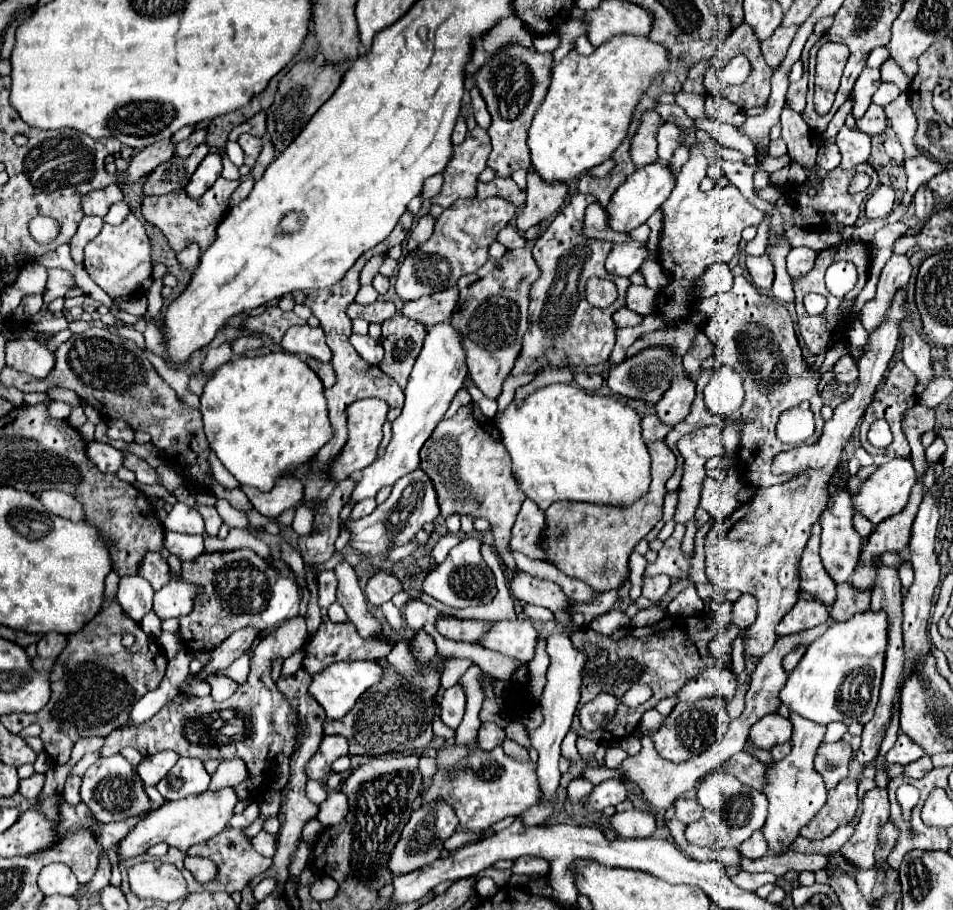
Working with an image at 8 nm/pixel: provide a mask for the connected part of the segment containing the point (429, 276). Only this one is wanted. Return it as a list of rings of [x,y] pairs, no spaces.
[[[493,195],[485,201],[461,199],[447,207],[435,221],[435,231],[429,241],[411,251],[397,273],[395,291],[403,301],[413,301],[423,295],[431,295],[443,289],[453,287],[459,277],[475,273],[489,259],[489,245],[497,239],[499,229],[511,223],[517,207],[499,195]]]

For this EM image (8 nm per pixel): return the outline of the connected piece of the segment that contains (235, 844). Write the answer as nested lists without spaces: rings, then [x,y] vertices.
[[[225,827],[225,831],[221,831],[213,839],[209,839],[205,843],[197,843],[197,845],[187,849],[187,855],[203,855],[203,857],[213,859],[219,865],[219,879],[215,879],[213,883],[201,885],[201,889],[205,889],[205,891],[227,891],[227,893],[243,891],[255,875],[261,875],[269,869],[271,859],[259,855],[251,845],[251,837],[247,837],[243,831],[245,829],[239,829],[239,827]]]

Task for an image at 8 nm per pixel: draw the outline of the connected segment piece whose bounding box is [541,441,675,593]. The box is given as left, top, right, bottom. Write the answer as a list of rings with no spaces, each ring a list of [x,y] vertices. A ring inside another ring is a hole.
[[[665,441],[649,443],[651,465],[651,489],[635,505],[627,509],[601,507],[593,503],[553,503],[545,511],[545,529],[541,547],[545,547],[547,561],[553,563],[565,575],[587,583],[595,591],[621,589],[629,575],[629,555],[635,545],[655,527],[663,515],[663,497],[667,493],[665,483],[675,471],[675,455]]]

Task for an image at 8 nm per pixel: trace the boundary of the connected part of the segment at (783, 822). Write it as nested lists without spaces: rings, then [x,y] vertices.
[[[791,713],[791,723],[793,723],[793,737],[791,737],[793,749],[783,761],[773,761],[767,767],[765,787],[763,787],[763,795],[769,799],[769,817],[763,827],[763,835],[769,843],[769,849],[775,855],[791,851],[791,845],[799,837],[801,827],[805,827],[817,815],[817,811],[825,805],[827,799],[827,789],[823,785],[823,779],[821,775],[817,775],[813,767],[813,759],[825,735],[825,727],[807,721],[797,713]]]

